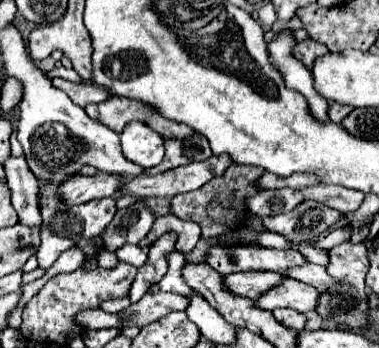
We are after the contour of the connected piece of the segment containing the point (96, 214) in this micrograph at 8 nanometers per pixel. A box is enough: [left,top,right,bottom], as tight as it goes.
[37,185,117,269]

